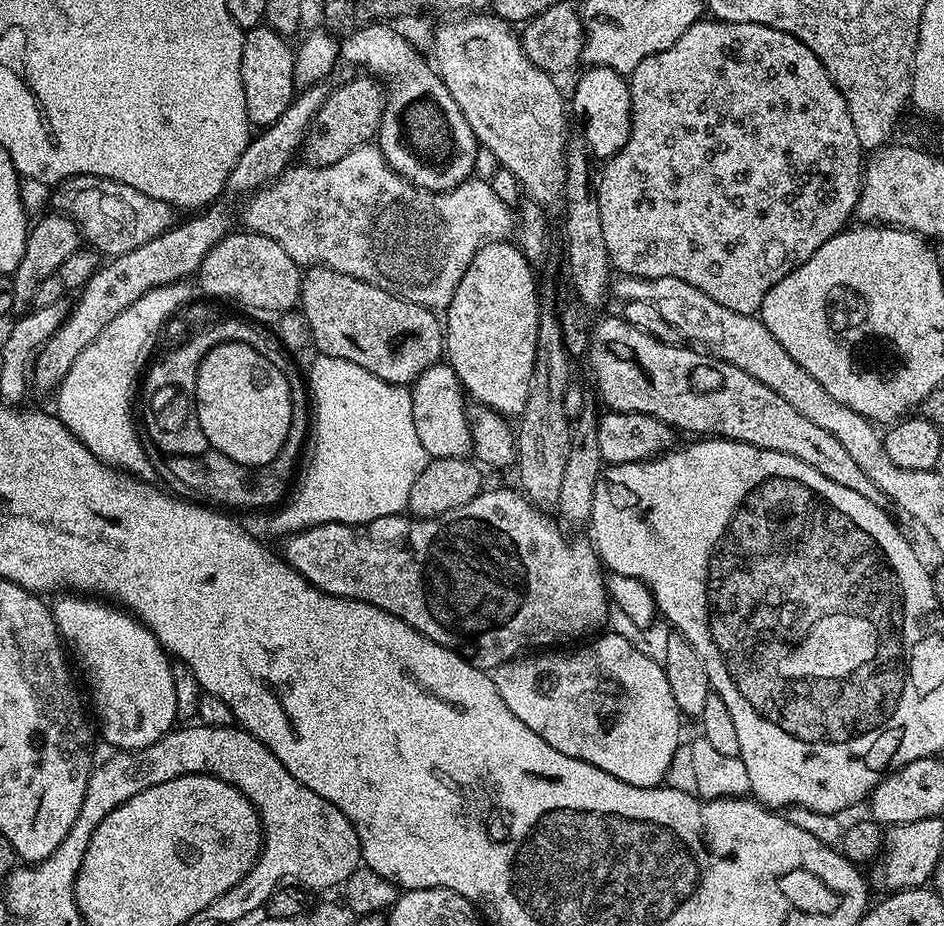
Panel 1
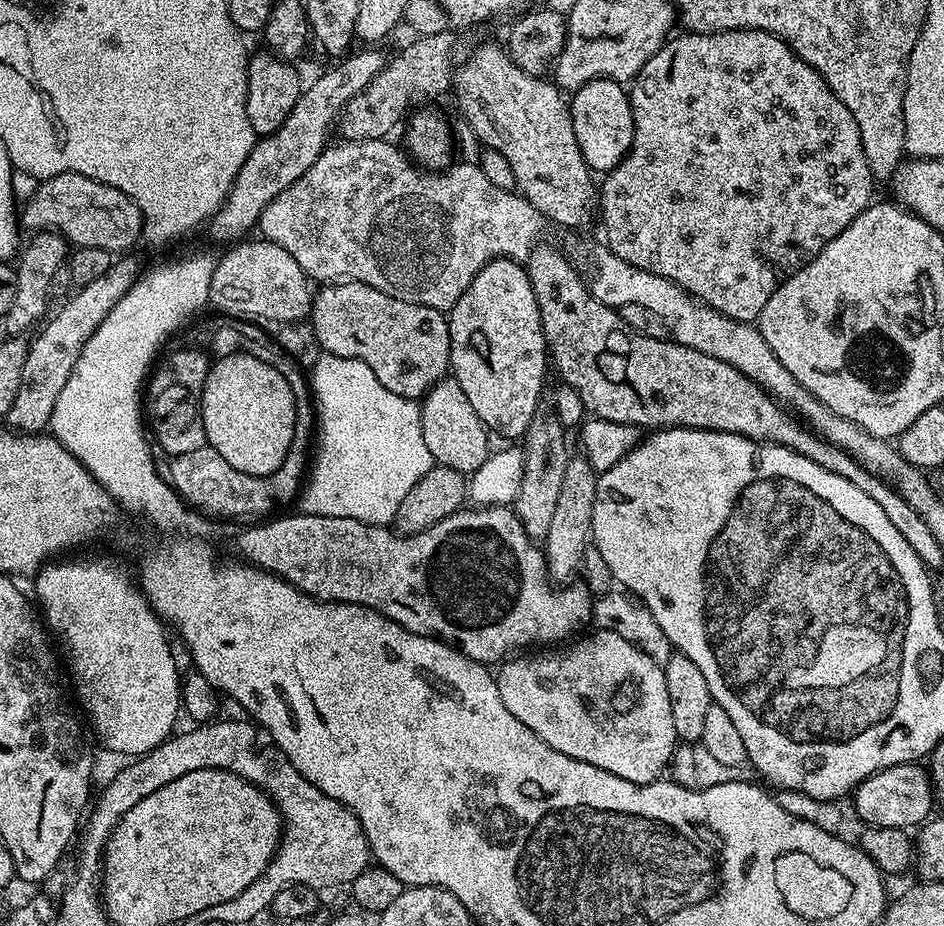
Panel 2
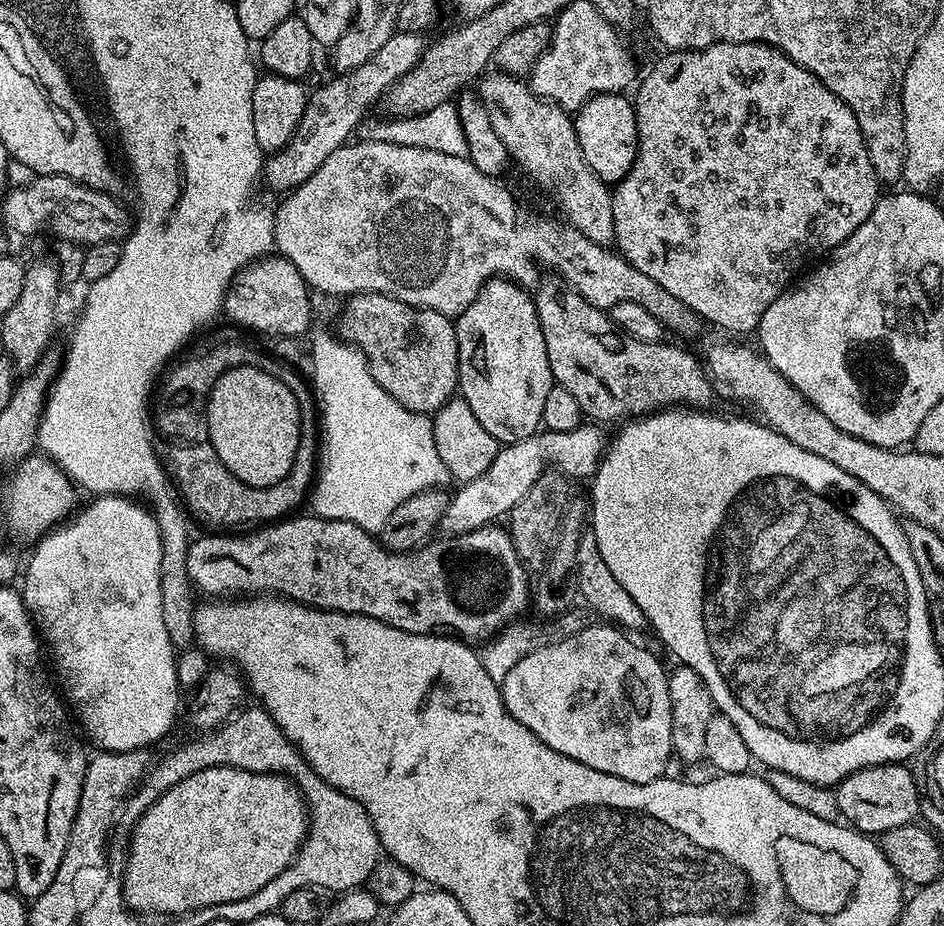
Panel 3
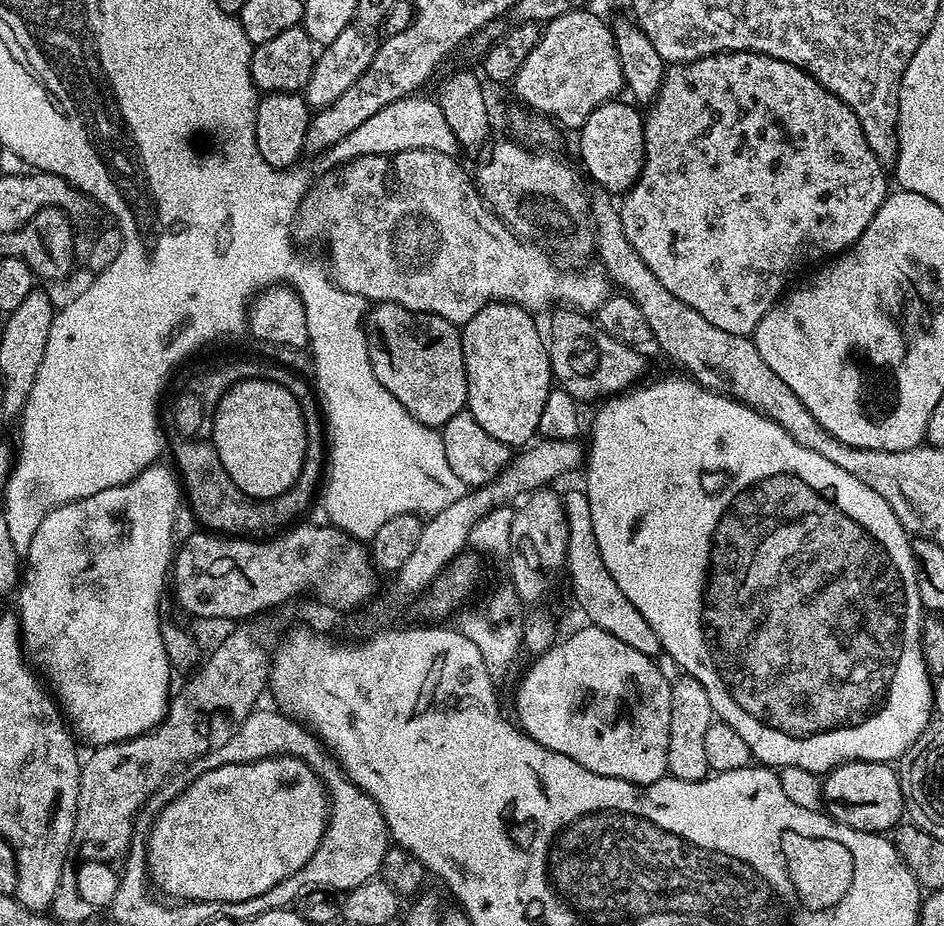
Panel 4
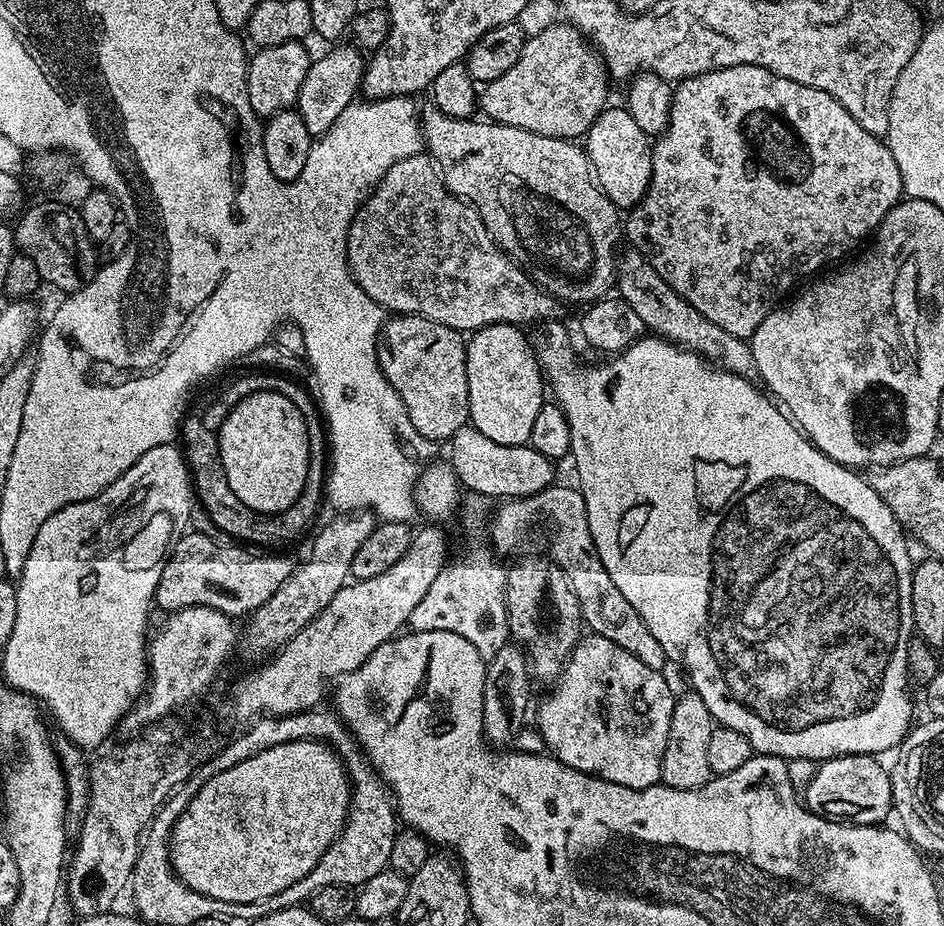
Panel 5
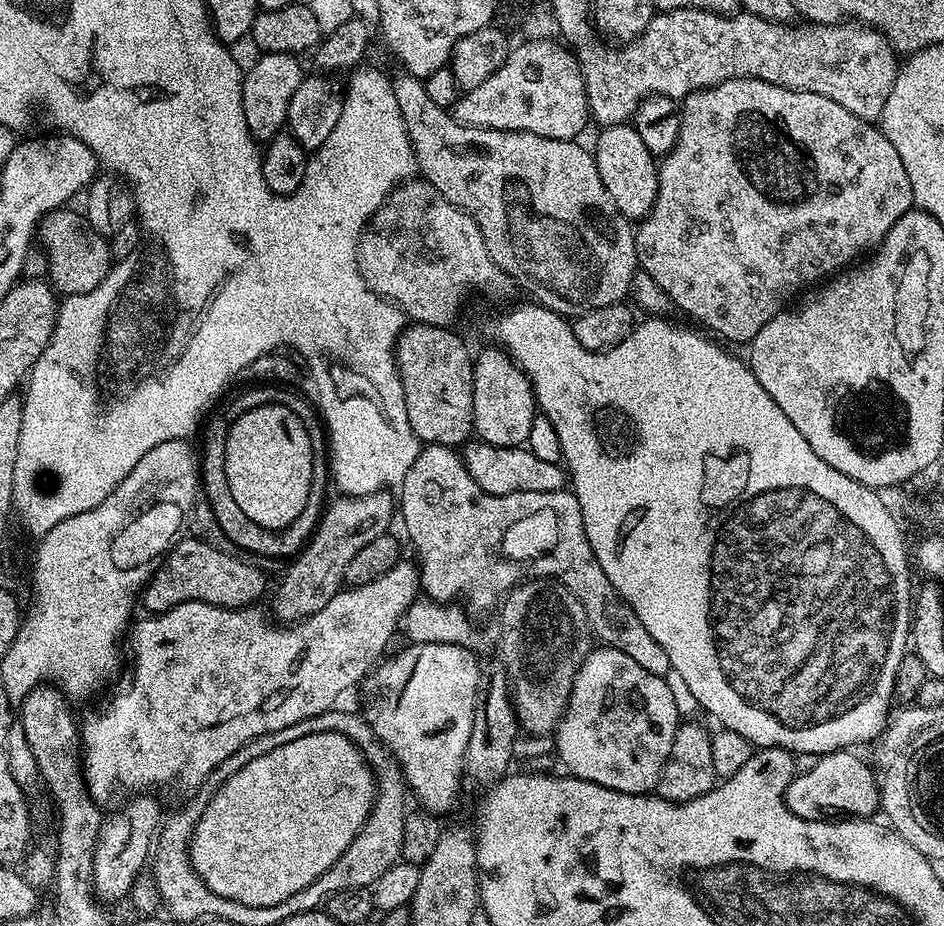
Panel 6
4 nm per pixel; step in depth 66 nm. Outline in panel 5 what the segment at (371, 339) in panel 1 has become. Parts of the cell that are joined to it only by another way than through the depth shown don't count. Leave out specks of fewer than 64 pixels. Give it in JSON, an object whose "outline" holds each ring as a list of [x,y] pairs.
{"outline":[[[392,314],[384,321],[380,329],[380,339],[376,342],[376,353],[382,374],[390,386],[398,394],[402,406],[408,412],[414,430],[420,436],[433,442],[451,441],[453,434],[462,430],[468,423],[468,407],[470,394],[466,386],[466,340],[461,333],[450,326],[442,326],[442,322],[434,322],[430,318]]]}

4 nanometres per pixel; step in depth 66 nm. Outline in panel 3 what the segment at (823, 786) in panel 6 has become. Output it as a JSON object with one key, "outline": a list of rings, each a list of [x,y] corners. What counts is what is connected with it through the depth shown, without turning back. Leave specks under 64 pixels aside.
{"outline":[[[903,763],[875,764],[850,774],[834,791],[839,815],[856,831],[879,834],[894,830],[894,826],[906,826],[917,819],[922,808],[922,792],[912,772]]]}

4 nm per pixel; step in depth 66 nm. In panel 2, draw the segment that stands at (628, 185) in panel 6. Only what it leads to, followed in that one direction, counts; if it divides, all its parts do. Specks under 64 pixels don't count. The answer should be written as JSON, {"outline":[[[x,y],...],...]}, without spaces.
{"outline":[[[591,80],[571,93],[570,107],[574,138],[578,138],[582,158],[589,169],[596,174],[607,174],[617,168],[628,157],[634,142],[632,101],[625,85],[618,80]]]}

